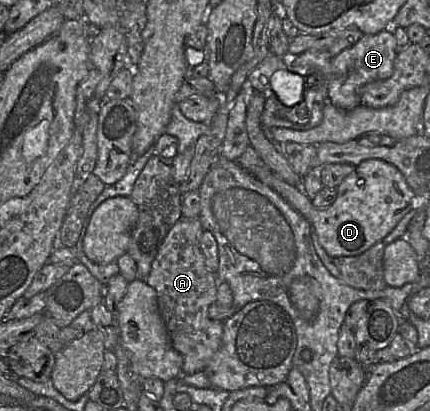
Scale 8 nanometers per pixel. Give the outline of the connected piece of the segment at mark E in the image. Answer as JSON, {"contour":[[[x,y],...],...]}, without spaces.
{"contour":[[[388,27],[377,34],[363,34],[357,43],[333,57],[327,83],[328,101],[344,110],[351,110],[361,105],[360,91],[364,85],[388,79],[393,74],[397,55],[395,46],[394,33],[391,27]]]}

